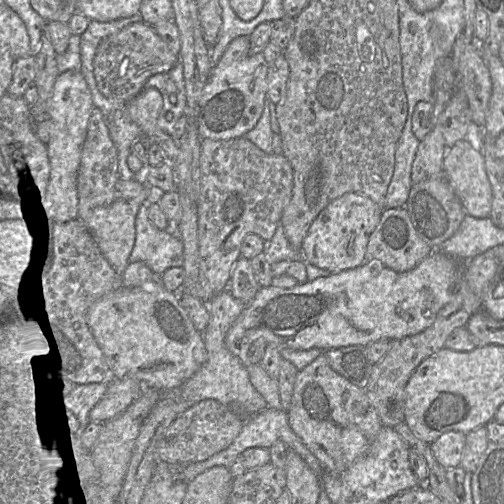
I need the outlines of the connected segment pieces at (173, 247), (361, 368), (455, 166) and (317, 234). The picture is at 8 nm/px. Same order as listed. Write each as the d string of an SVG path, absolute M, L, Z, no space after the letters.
M149 202L142 203L136 216L136 238L129 263L142 262L156 275L169 268L183 267L184 245L181 238L156 228L148 218Z
M352 345L329 349L323 354L333 371L365 389L373 367L367 355L367 346Z
M466 138L449 147L443 160L442 173L462 203L466 213L476 218L490 216L492 207L492 187L485 169L482 150L475 149Z
M349 192L333 200L312 222L302 242L305 262L331 273L361 266L365 262L369 237L379 223L382 212L382 207L358 192Z

